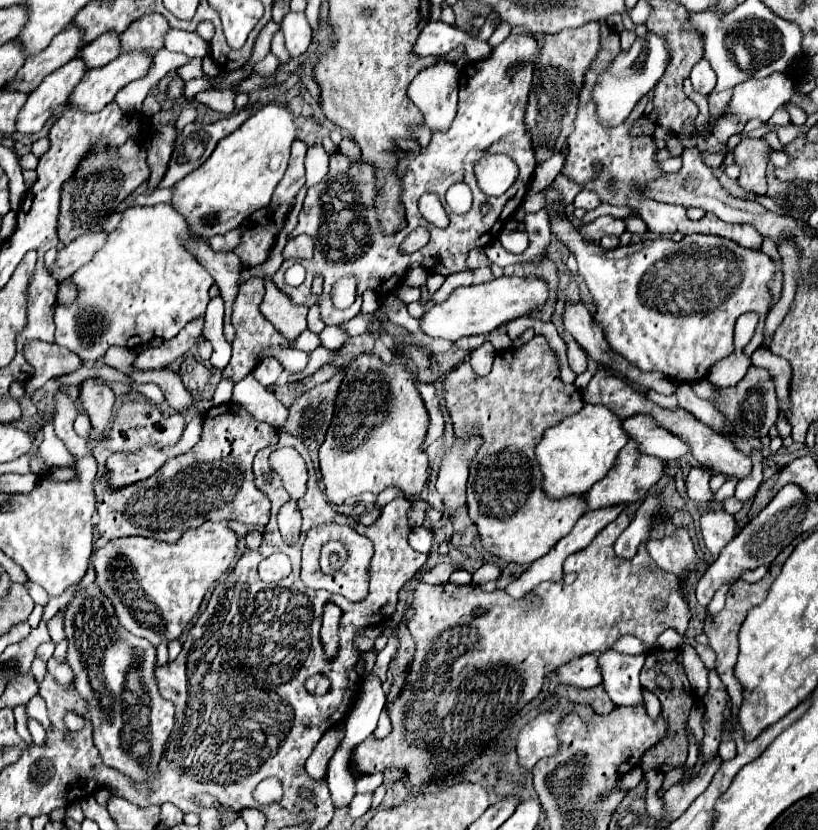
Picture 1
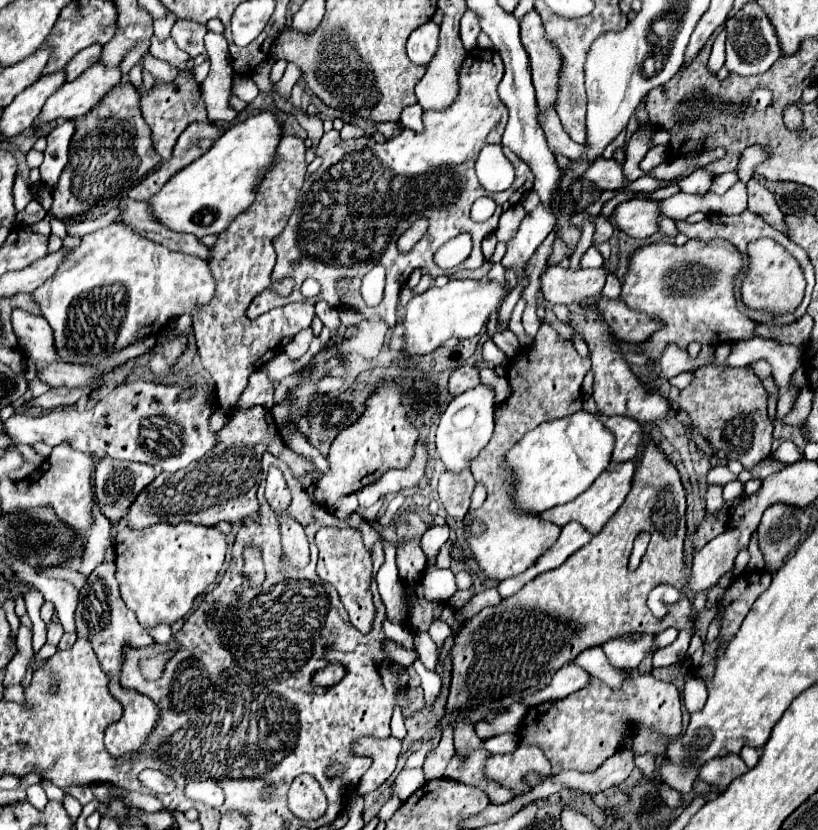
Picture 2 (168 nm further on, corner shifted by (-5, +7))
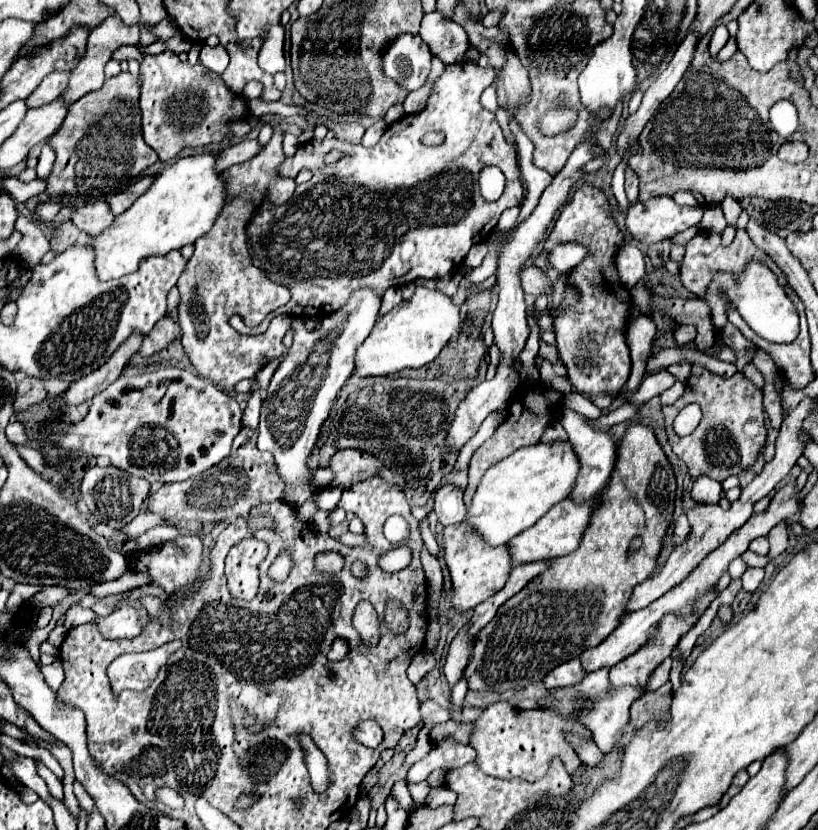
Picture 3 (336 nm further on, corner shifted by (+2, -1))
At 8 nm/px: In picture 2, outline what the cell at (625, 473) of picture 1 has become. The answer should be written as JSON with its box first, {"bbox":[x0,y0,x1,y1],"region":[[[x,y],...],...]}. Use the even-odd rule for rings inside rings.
{"bbox":[540,462,636,534],"region":[[[624,462],[624,464],[610,464],[596,480],[594,484],[582,492],[578,498],[574,498],[572,502],[568,504],[562,504],[562,506],[556,506],[556,508],[550,508],[548,512],[542,512],[540,518],[546,520],[546,522],[552,522],[556,526],[566,526],[568,522],[580,522],[584,530],[588,530],[590,534],[598,534],[604,524],[616,514],[616,510],[622,506],[626,494],[630,492],[630,486],[632,486],[632,476],[634,476],[634,470],[636,470],[636,464],[634,462]]]}

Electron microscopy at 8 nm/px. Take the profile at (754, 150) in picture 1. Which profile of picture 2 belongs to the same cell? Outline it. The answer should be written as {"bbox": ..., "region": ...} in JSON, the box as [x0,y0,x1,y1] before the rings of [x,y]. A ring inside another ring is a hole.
{"bbox":[748,180,788,232],"region":[[[758,180],[748,182],[748,210],[760,216],[766,224],[780,232],[788,232],[784,224],[784,214],[780,212],[774,196],[770,190],[766,190]]]}

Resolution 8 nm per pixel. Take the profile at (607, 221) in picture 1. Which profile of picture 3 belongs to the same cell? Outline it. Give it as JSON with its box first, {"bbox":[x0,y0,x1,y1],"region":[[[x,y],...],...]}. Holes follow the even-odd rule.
{"bbox":[625,196,701,246],"region":[[[657,196],[647,202],[633,204],[627,212],[625,226],[635,240],[651,246],[671,238],[675,232],[697,226],[701,218],[701,206],[679,206],[669,196]]]}

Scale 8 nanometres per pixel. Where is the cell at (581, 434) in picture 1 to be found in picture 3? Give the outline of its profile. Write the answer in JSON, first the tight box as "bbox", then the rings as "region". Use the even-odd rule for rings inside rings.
{"bbox":[467,440,581,544],"region":[[[569,440],[523,446],[485,472],[473,498],[473,506],[467,510],[467,520],[489,544],[507,544],[513,536],[531,528],[541,516],[545,516],[553,504],[559,504],[573,492],[579,470],[581,462]]]}

